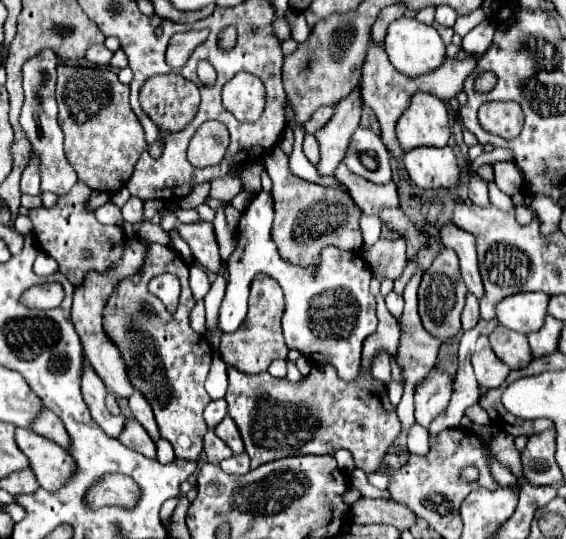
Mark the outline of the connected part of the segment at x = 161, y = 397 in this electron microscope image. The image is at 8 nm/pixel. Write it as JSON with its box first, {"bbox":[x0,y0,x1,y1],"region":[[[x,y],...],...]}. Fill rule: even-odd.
{"bbox":[104,243,212,461],"region":[[[154,243],[150,247],[142,273],[136,273],[134,277],[120,281],[104,309],[104,329],[106,333],[110,333],[110,337],[114,337],[114,341],[118,341],[120,355],[130,369],[132,385],[138,391],[142,391],[150,401],[156,415],[156,423],[160,427],[160,437],[172,443],[178,459],[188,459],[188,461],[196,461],[200,457],[202,439],[208,431],[202,419],[202,411],[210,403],[210,397],[204,389],[204,379],[208,375],[212,361],[210,343],[206,341],[206,337],[198,335],[188,323],[192,307],[194,307],[194,297],[188,285],[186,263],[174,249]],[[160,273],[174,273],[180,277],[182,295],[180,295],[180,305],[174,313],[168,313],[160,305],[160,299],[148,293],[148,281]],[[142,301],[158,309],[158,325],[142,317]]]}

